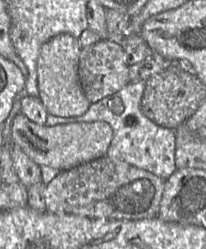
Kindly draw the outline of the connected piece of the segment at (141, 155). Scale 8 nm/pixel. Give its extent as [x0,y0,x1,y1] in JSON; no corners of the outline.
[45,80,177,180]

